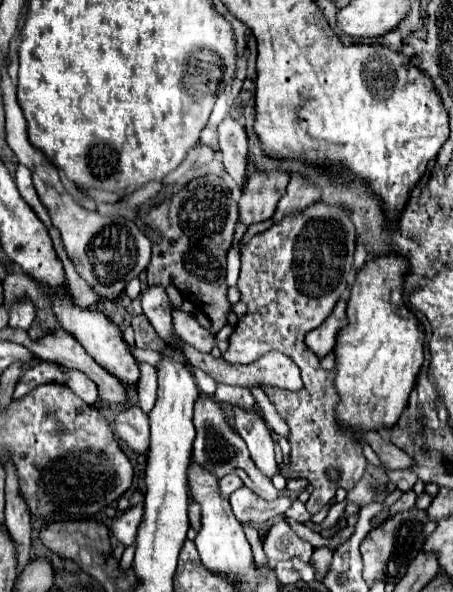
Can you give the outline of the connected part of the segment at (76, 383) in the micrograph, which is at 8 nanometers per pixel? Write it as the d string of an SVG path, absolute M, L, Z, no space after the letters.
M67 370L67 374L69 374L69 380L67 380L67 384L69 384L69 388L81 398L81 400L85 400L87 404L95 404L95 400L97 400L97 386L95 386L95 382L91 380L91 378L87 378L83 372L79 372L79 370Z

